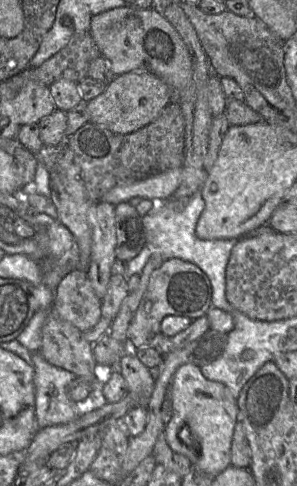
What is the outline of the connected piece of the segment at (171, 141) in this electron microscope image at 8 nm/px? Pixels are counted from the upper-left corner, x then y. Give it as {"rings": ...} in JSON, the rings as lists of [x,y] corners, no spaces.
{"rings":[[[171,101],[150,124],[130,134],[117,134],[87,122],[66,137],[74,153],[73,163],[81,171],[88,197],[101,201],[111,188],[130,184],[151,175],[182,167],[185,146],[185,120],[177,101]]]}

